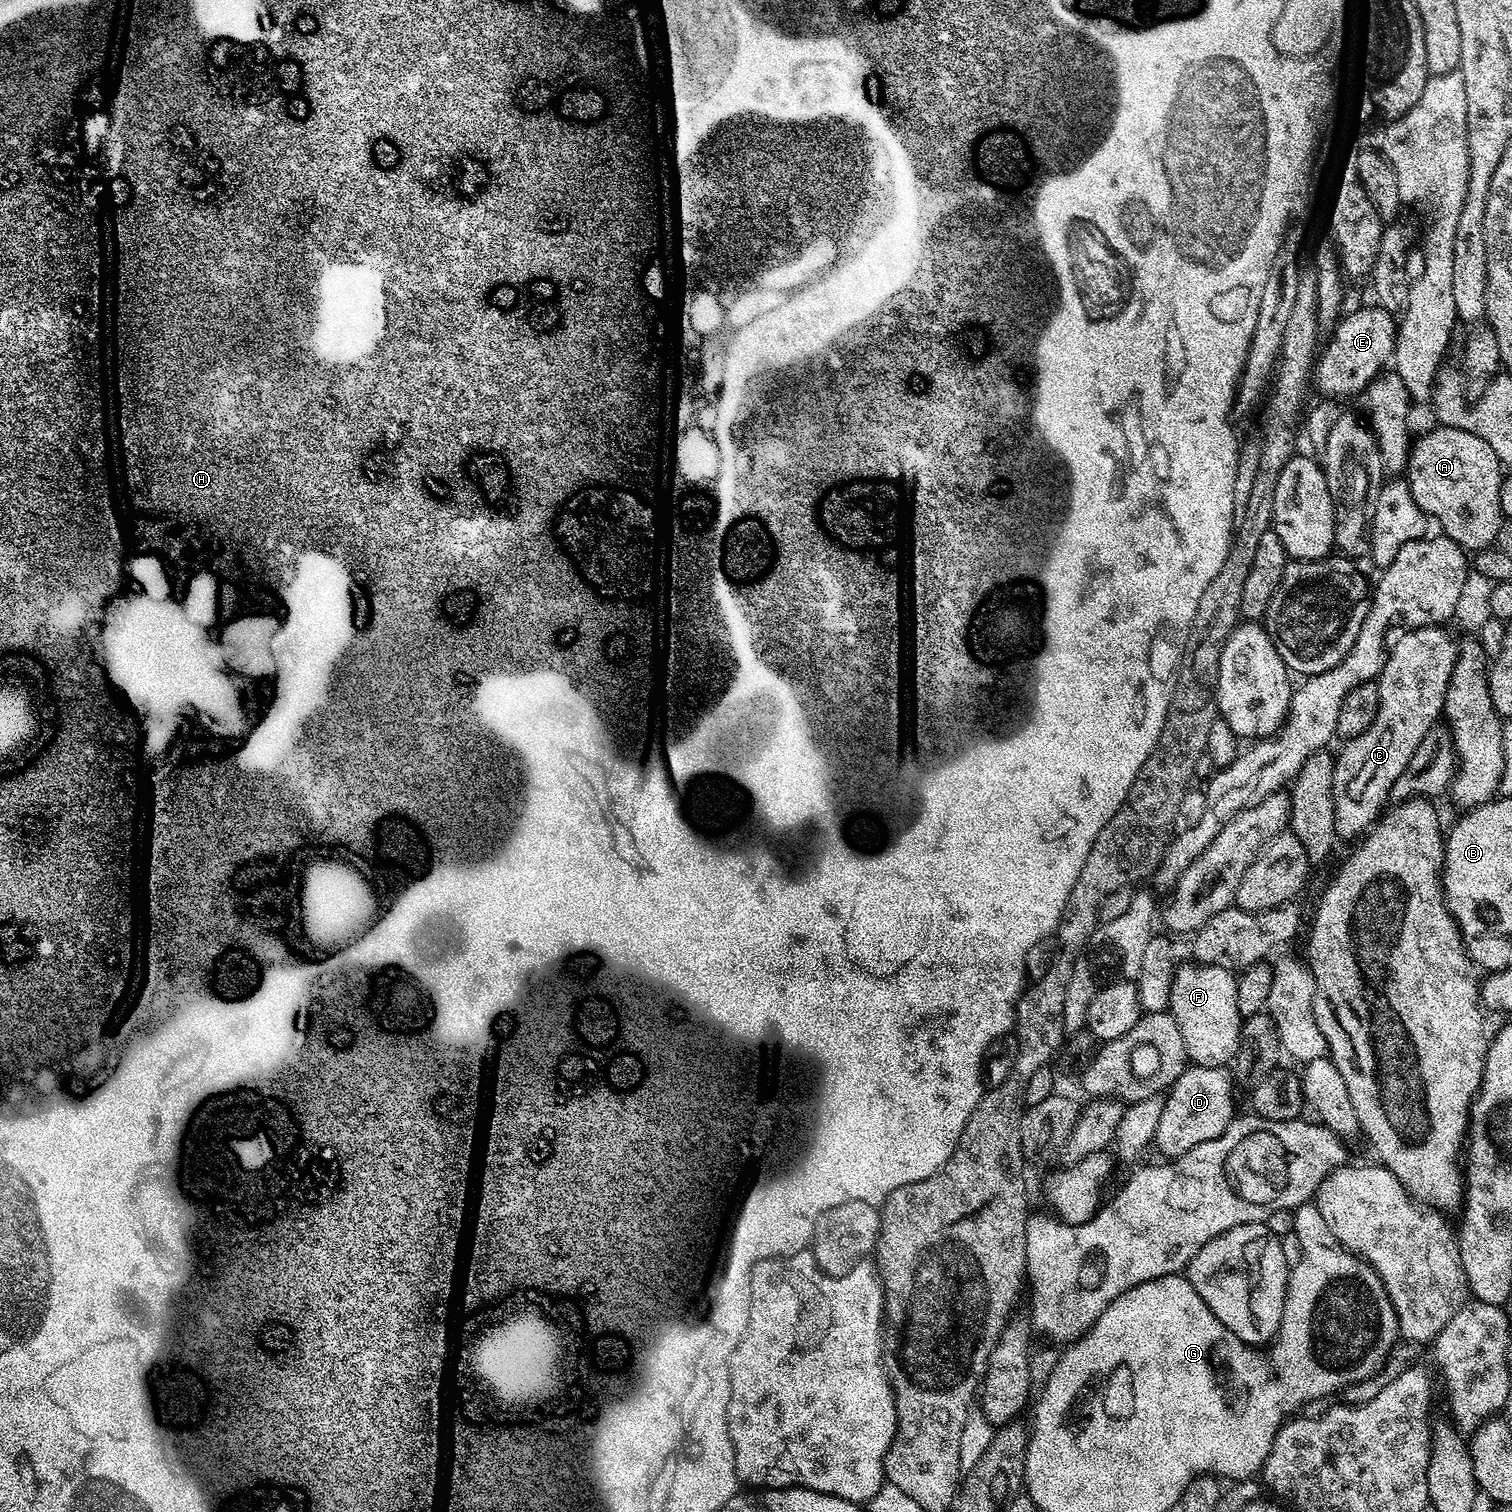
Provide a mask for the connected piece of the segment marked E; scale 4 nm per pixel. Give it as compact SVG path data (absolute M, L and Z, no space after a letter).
M1370 304L1358 308L1347 314L1335 325L1337 326L1332 338L1321 349L1314 366L1314 382L1319 390L1334 398L1346 398L1358 392L1363 393L1376 377L1385 369L1383 368L1393 359L1396 346L1396 329L1398 327L1395 315L1377 304Z

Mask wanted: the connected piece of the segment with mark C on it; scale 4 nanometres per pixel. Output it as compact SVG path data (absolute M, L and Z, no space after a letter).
M1444 626L1410 628L1401 631L1402 634L1396 641L1395 639L1391 641L1387 649L1388 657L1378 677L1380 685L1378 714L1374 722L1370 722L1370 730L1366 730L1366 734L1358 734L1358 738L1347 741L1343 745L1344 749L1340 753L1337 751L1334 756L1336 772L1332 783L1332 797L1334 798L1334 826L1337 837L1360 838L1371 829L1389 803L1394 782L1398 782L1401 774L1408 769L1410 758L1414 758L1414 750L1422 746L1422 738L1426 738L1428 731L1437 727L1444 710L1446 690L1456 665L1458 651L1458 640L1455 640L1447 632L1448 630Z

